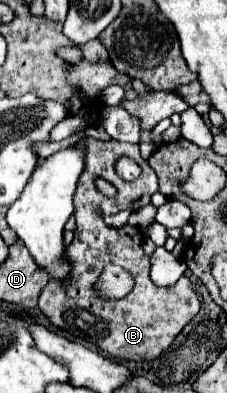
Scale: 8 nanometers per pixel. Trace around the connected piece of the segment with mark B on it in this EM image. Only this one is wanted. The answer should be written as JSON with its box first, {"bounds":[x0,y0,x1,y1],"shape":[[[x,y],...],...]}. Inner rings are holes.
{"bounds":[39,137,199,361],"shape":[[[81,137],[83,143],[87,145],[87,155],[85,155],[85,161],[87,161],[87,167],[79,179],[79,187],[75,191],[75,219],[77,219],[77,231],[75,231],[75,239],[73,243],[67,247],[67,261],[71,263],[71,283],[67,283],[67,287],[63,287],[63,283],[55,283],[55,279],[51,279],[41,295],[39,295],[39,309],[43,311],[43,315],[47,315],[47,319],[75,335],[75,337],[81,337],[81,339],[87,339],[91,341],[93,345],[97,345],[101,351],[109,353],[111,357],[115,359],[129,359],[129,361],[153,361],[157,359],[171,343],[173,339],[181,333],[181,329],[199,313],[199,299],[197,299],[197,293],[193,291],[193,285],[191,281],[183,275],[175,285],[171,287],[157,287],[153,285],[151,277],[149,277],[149,257],[145,255],[143,251],[143,233],[137,229],[137,227],[121,227],[121,229],[113,229],[113,227],[107,227],[103,223],[103,217],[105,215],[113,215],[121,209],[139,209],[143,205],[147,205],[151,201],[151,195],[157,191],[157,177],[155,177],[155,171],[149,167],[149,163],[139,155],[139,145],[131,145],[131,143],[119,143],[119,141],[107,141],[107,143],[101,143],[97,139],[91,139],[91,137]],[[121,157],[131,157],[139,167],[141,167],[141,175],[133,181],[133,183],[127,183],[125,179],[121,179],[115,171],[115,163],[117,159]],[[97,177],[103,177],[105,181],[109,181],[111,185],[115,185],[117,189],[117,195],[115,197],[105,197],[97,187],[95,187],[95,179]],[[107,263],[117,263],[119,267],[123,267],[125,271],[129,271],[135,279],[135,287],[133,287],[133,293],[123,297],[123,299],[117,299],[117,301],[105,301],[105,299],[99,299],[95,289],[93,289],[93,283],[97,281],[99,273],[103,271],[103,267]]]}

